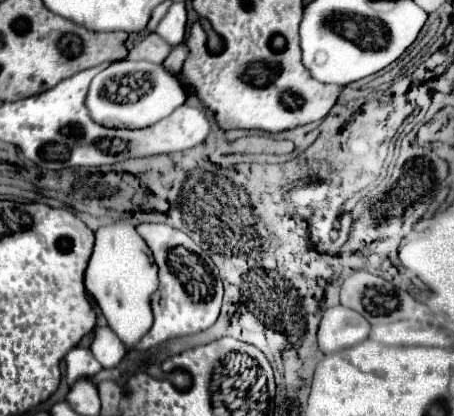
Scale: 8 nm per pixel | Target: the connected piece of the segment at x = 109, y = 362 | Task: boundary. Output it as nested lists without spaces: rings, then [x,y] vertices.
[[[100,328],[96,332],[96,338],[94,338],[90,350],[104,368],[114,368],[126,354],[124,344],[110,328]]]

